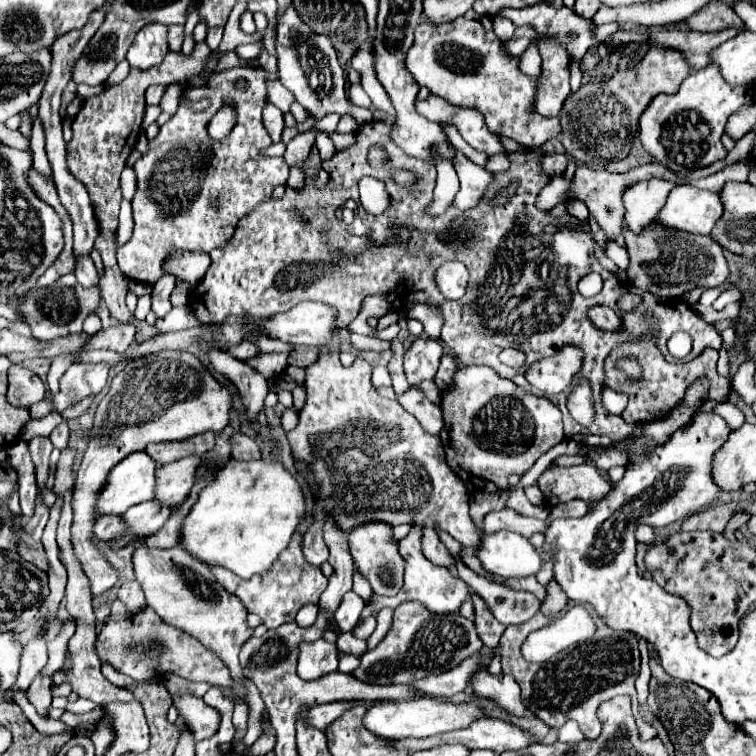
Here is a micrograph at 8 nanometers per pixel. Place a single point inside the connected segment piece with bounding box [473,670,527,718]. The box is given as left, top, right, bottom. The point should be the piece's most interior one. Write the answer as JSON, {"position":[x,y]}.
{"position":[501,689]}

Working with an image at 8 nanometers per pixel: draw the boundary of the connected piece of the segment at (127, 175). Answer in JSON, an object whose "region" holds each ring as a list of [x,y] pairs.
{"region":[[[125,166],[125,170],[121,172],[121,192],[125,200],[133,198],[133,190],[137,190],[137,182],[135,182],[135,174],[129,166]]]}

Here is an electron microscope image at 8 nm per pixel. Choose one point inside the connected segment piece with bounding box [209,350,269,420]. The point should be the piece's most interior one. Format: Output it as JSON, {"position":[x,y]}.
{"position":[253,388]}

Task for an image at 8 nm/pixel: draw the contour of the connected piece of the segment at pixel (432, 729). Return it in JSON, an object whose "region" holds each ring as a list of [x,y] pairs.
{"region":[[[423,698],[421,702],[397,702],[397,704],[377,704],[369,706],[363,716],[363,726],[385,740],[401,738],[429,738],[449,730],[465,728],[469,722],[481,718],[483,712],[475,704],[457,704],[457,702],[437,702],[433,698]]]}

